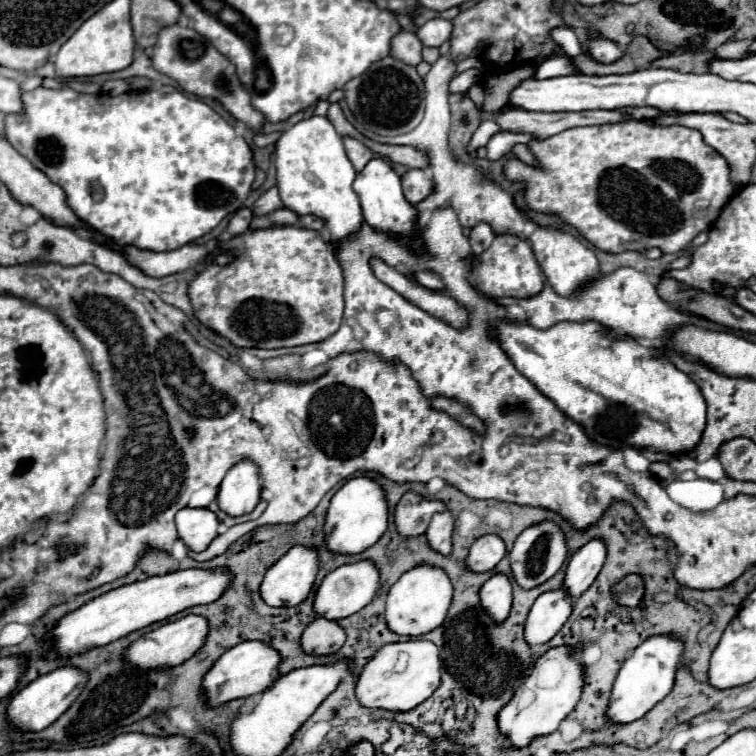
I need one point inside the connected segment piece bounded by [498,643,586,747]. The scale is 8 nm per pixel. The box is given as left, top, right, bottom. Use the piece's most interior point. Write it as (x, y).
(552, 690)

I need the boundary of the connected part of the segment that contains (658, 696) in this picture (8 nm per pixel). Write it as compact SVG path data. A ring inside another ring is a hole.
M652 635L642 641L632 655L624 661L612 689L610 707L608 707L608 723L630 723L644 717L656 703L660 703L674 687L676 671L682 661L684 641L672 635Z

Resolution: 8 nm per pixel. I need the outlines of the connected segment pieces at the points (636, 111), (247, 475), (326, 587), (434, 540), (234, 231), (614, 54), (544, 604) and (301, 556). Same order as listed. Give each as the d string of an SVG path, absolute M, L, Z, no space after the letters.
M632 107L632 109L620 109L624 113L630 113L634 117L658 117L658 115L666 115L658 109L652 109L652 107Z
M242 459L232 465L220 483L218 503L220 509L228 515L246 515L250 513L260 501L260 469L250 459Z
M360 559L356 563L342 565L324 577L322 585L316 591L314 609L318 611L318 615L322 615L326 619L332 619L332 621L344 619L344 617L360 611L362 607L366 607L374 599L378 587L380 587L380 571L374 565L374 561Z
M450 511L436 513L426 531L432 549L436 549L442 555L448 555L452 551L452 531L454 531L454 515Z
M242 207L240 211L234 213L234 217L230 219L230 225L228 225L228 233L230 235L242 235L250 229L250 221L252 221L252 211L248 207Z
M608 39L590 41L588 49L590 49L590 55L600 63L614 63L614 61L624 57L624 49L620 45L616 45L614 41L608 41Z
M566 587L542 593L534 601L530 615L526 619L526 631L524 631L526 641L530 645L540 645L550 641L568 621L572 613L572 605L574 605L574 597L570 597Z
M296 545L292 547L288 553L284 553L264 575L260 593L262 599L272 605L272 607L292 607L302 603L316 581L316 573L318 573L318 563L320 563L320 555L318 555L318 547L306 547L306 545Z

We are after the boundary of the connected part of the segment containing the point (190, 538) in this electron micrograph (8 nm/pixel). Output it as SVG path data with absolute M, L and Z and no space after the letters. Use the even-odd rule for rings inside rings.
M184 507L176 513L176 527L180 539L192 551L204 551L218 535L218 517L206 507Z

